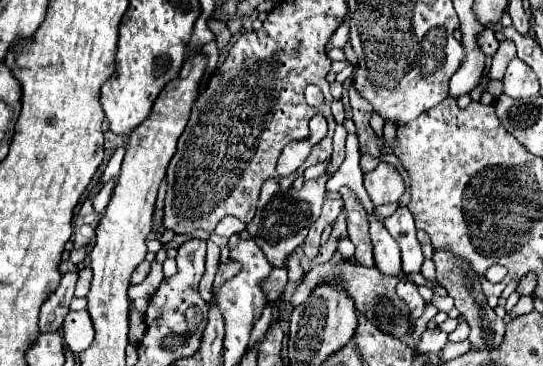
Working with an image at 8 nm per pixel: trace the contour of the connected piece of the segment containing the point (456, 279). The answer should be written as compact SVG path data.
M435 252L433 254L433 262L437 266L437 282L447 290L447 294L455 300L455 308L469 322L471 348L473 350L495 350L495 348L499 348L503 338L505 338L505 322L487 304L487 298L481 292L481 284L477 282L477 278L471 272L471 268L461 258L457 258L457 256L449 254L449 252Z

